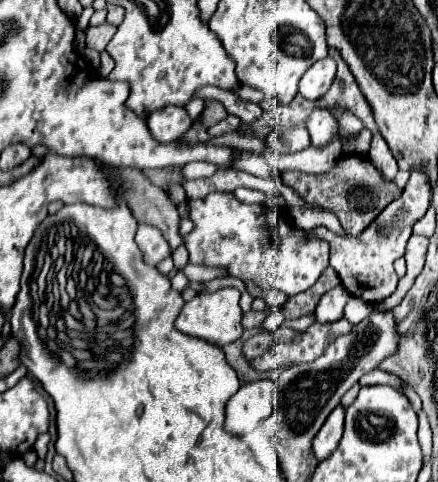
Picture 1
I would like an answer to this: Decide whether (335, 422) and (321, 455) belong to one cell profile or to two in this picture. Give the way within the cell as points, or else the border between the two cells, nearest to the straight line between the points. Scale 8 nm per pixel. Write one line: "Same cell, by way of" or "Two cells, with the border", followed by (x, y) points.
Same cell, by way of (329, 444)

